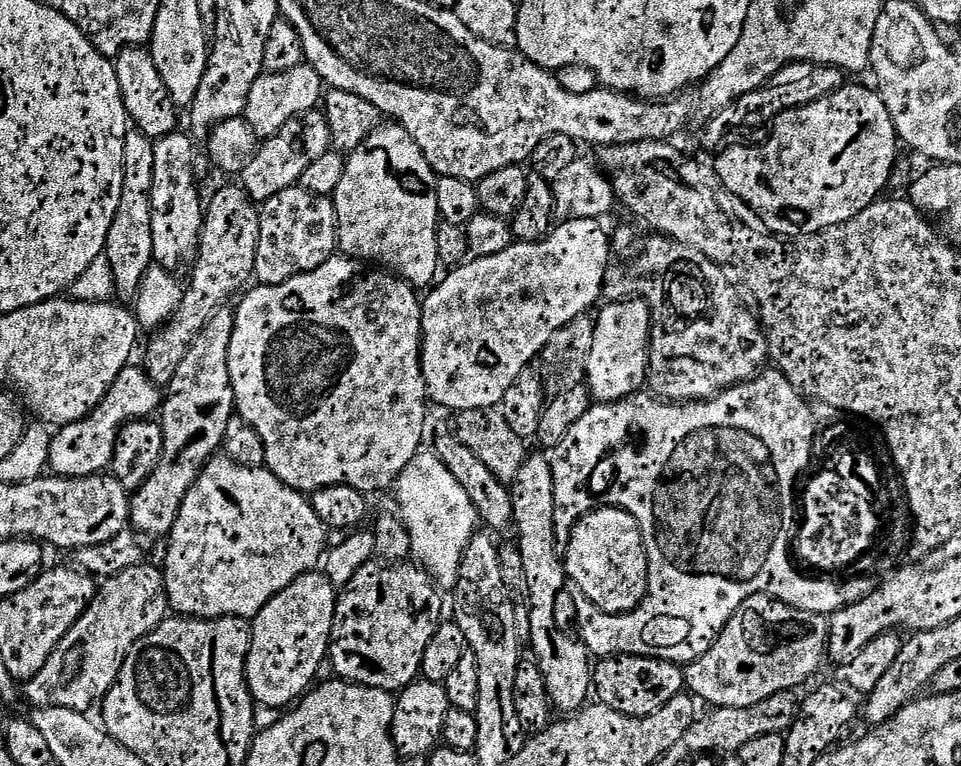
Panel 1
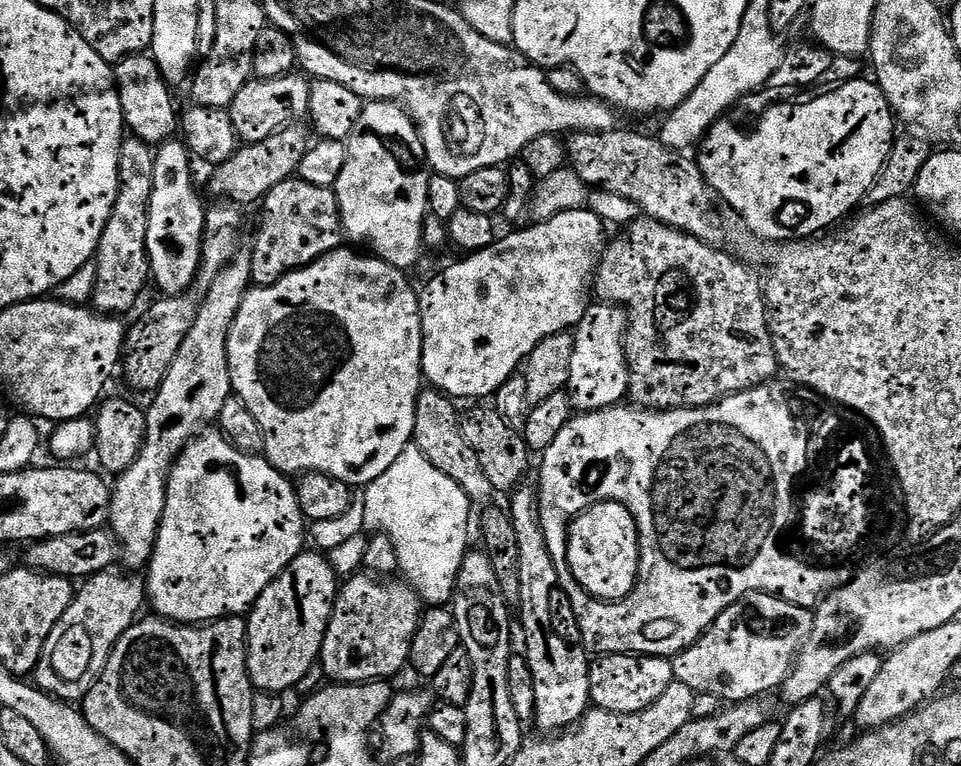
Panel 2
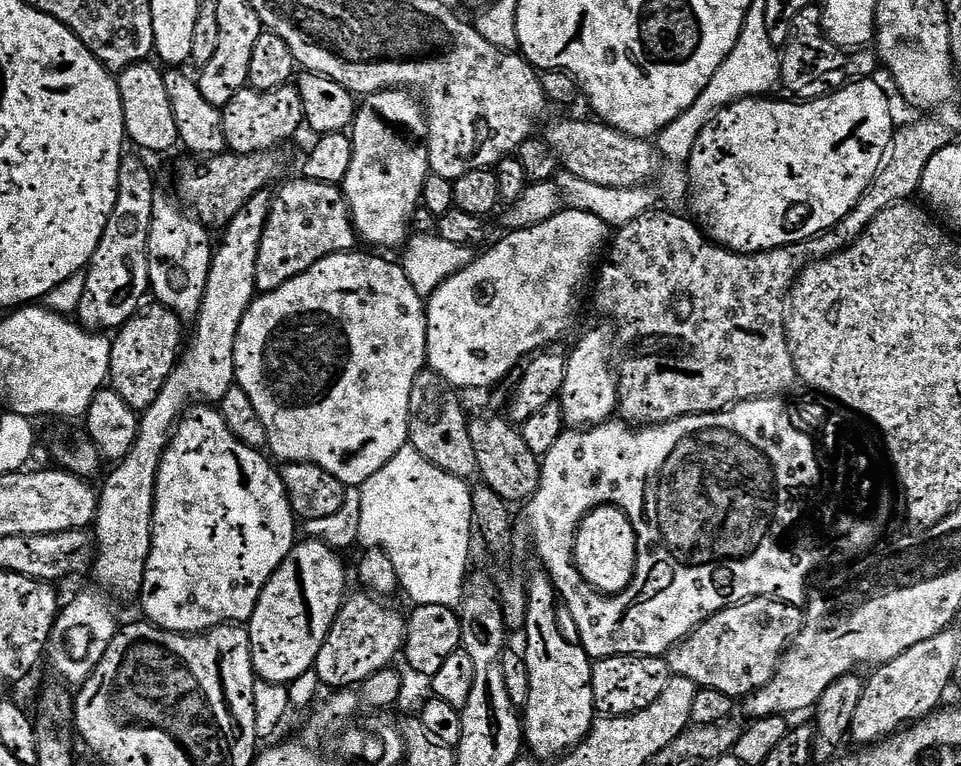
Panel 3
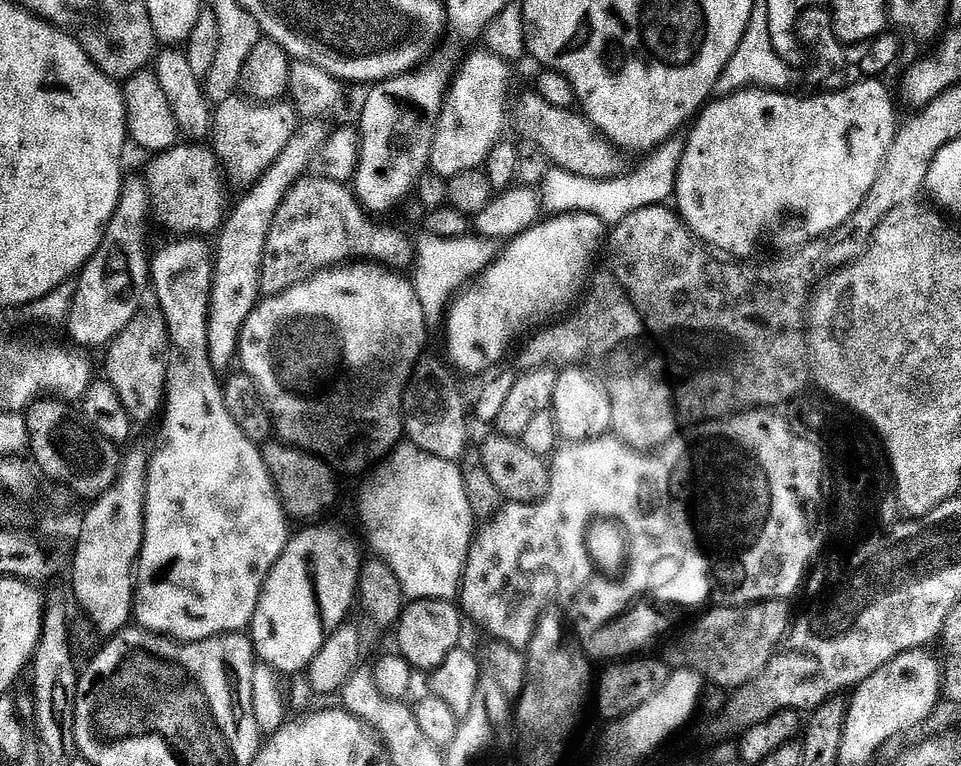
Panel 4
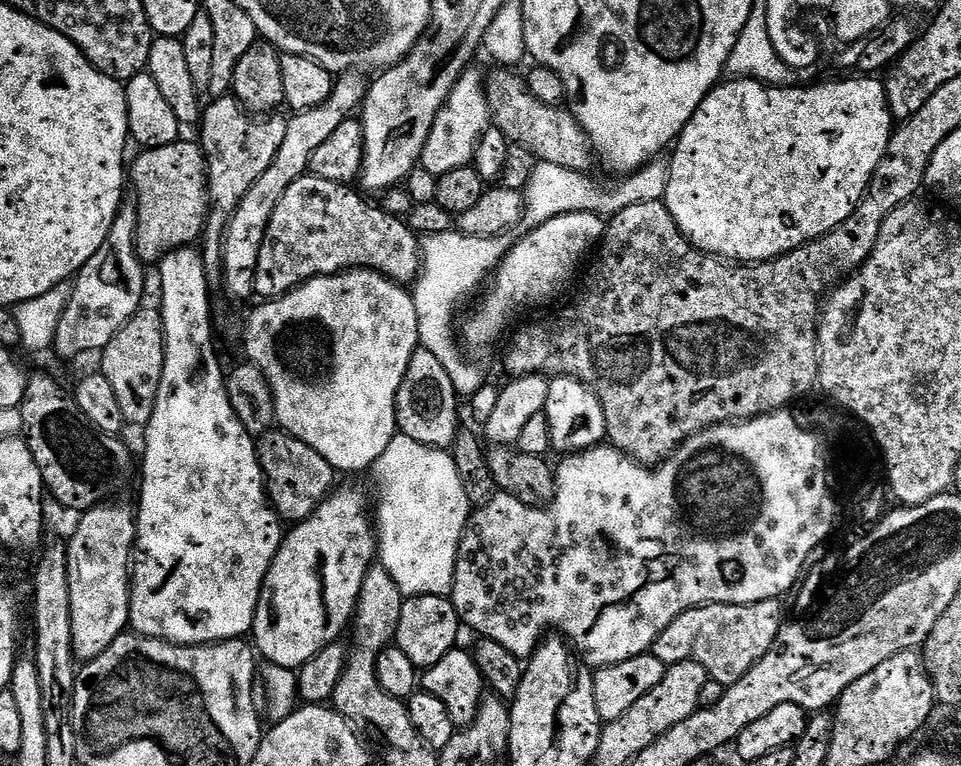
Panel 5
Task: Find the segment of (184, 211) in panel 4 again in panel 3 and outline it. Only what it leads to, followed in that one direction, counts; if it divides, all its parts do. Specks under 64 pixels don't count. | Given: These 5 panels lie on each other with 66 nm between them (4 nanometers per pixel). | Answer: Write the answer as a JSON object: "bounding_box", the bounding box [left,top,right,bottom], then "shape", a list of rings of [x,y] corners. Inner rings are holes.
{"bounding_box":[175,151,280,229],"shape":[[[275,151],[255,152],[249,156],[225,154],[196,163],[200,165],[184,164],[176,172],[175,195],[185,209],[195,213],[201,224],[223,229],[254,194],[265,191],[267,184],[279,174],[280,160],[276,155]]]}

